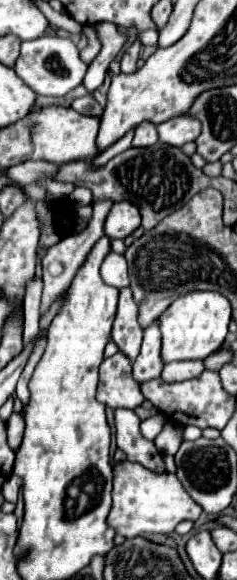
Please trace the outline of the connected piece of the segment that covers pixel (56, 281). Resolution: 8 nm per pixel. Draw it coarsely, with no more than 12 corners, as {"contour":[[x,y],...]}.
{"contour":[[113,200],[93,204],[87,228],[43,256],[41,312],[65,294],[103,236]]}

